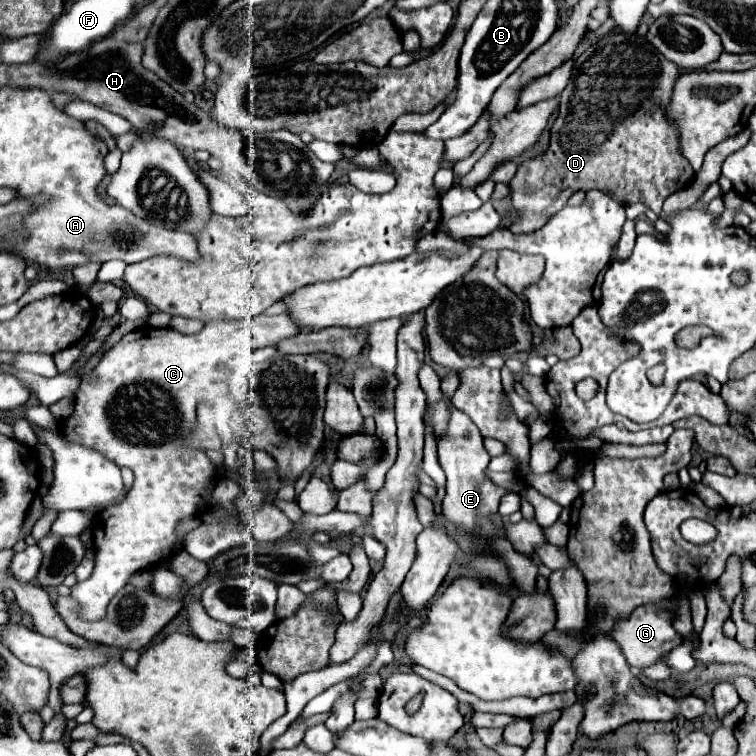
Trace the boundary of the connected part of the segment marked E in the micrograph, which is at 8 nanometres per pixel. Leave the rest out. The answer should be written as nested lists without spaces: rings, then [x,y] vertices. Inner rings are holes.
[[[452,407],[452,419],[448,427],[448,439],[444,443],[438,443],[438,459],[442,469],[446,471],[446,497],[442,503],[442,513],[448,521],[456,523],[458,527],[464,527],[468,531],[474,531],[478,535],[496,535],[492,531],[492,523],[488,523],[488,515],[498,511],[500,497],[510,493],[502,487],[496,487],[486,475],[486,467],[490,461],[490,455],[486,453],[482,445],[482,435],[478,427],[472,423],[468,415],[462,411],[456,411]]]

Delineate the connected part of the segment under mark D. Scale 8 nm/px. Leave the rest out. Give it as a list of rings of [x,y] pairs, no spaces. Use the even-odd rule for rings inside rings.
[[[614,31],[582,51],[574,59],[572,77],[566,89],[560,93],[560,109],[550,129],[550,145],[546,153],[542,157],[522,161],[518,165],[518,173],[508,183],[514,207],[524,211],[520,223],[514,223],[510,231],[538,231],[566,205],[566,201],[578,189],[598,189],[622,205],[632,205],[640,201],[660,215],[664,199],[674,191],[680,191],[684,185],[688,187],[694,179],[694,171],[688,159],[680,153],[680,131],[672,127],[666,117],[666,107],[672,97],[674,81],[682,73],[688,71],[664,59],[664,55],[660,55],[652,47],[652,43],[646,41],[646,37],[638,37],[636,33],[626,35],[622,31]]]

